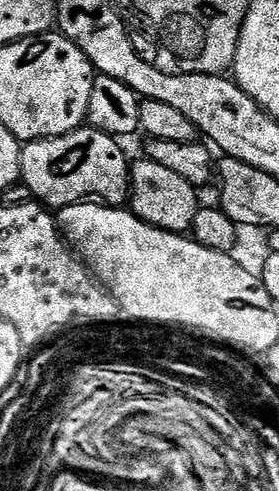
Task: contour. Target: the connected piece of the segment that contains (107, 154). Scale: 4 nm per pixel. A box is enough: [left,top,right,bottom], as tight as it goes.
[21,126,131,210]

